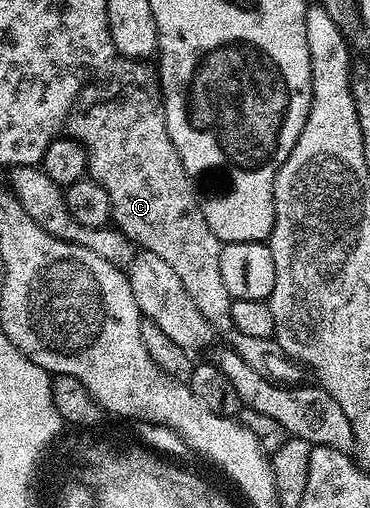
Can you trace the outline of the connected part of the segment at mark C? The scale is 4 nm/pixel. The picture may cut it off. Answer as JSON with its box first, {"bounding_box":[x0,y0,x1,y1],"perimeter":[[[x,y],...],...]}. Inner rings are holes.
{"bounding_box":[68,61,308,387],"perimeter":[[[130,61],[122,66],[126,67],[120,68],[111,77],[110,83],[103,87],[83,87],[68,120],[69,138],[75,139],[86,150],[86,170],[89,178],[108,189],[108,201],[112,201],[113,226],[121,231],[131,244],[137,245],[143,251],[156,253],[156,257],[164,257],[164,261],[172,265],[176,277],[180,277],[184,289],[188,289],[188,297],[192,297],[196,309],[204,313],[215,332],[220,333],[221,338],[223,335],[226,338],[223,340],[229,347],[240,357],[244,357],[244,361],[248,361],[248,365],[252,365],[256,373],[273,383],[281,383],[283,387],[299,386],[305,380],[302,378],[308,375],[303,364],[286,355],[274,338],[248,337],[248,333],[240,333],[240,329],[234,327],[230,312],[232,300],[224,285],[224,277],[220,274],[223,242],[216,237],[216,233],[212,233],[212,229],[208,229],[208,221],[204,221],[204,213],[198,204],[198,192],[184,169],[180,153],[176,153],[176,145],[172,145],[168,137],[166,106],[162,104],[162,84],[157,70],[146,61]]]}

